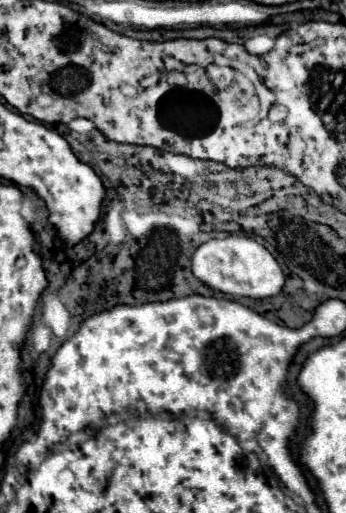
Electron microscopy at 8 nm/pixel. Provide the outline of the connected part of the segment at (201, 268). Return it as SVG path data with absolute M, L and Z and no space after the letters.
M228 236L204 242L192 256L192 272L206 286L234 296L270 298L280 294L284 286L284 272L276 258L248 236Z

